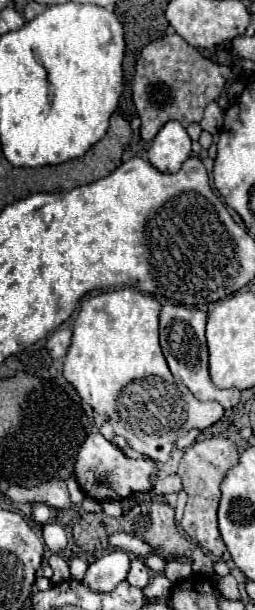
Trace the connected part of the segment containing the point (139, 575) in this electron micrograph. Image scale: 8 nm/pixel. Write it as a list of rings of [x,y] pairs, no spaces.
[[[131,555],[131,571],[127,573],[127,581],[129,581],[131,585],[135,585],[135,587],[141,587],[141,589],[147,587],[149,575],[147,575],[147,567],[145,567],[143,559]]]

